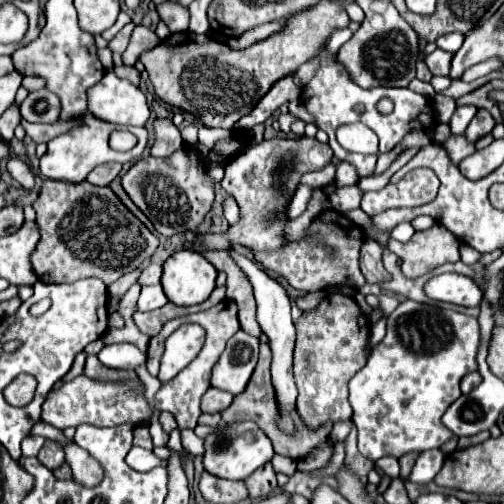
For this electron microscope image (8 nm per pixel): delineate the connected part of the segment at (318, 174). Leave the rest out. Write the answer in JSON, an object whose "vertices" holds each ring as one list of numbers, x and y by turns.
{"vertices":[[328,164,328,166,322,168,322,170,304,174,302,184,308,184,308,186,312,186,312,188,322,188,322,186,330,184,332,180,334,180,334,164]]}

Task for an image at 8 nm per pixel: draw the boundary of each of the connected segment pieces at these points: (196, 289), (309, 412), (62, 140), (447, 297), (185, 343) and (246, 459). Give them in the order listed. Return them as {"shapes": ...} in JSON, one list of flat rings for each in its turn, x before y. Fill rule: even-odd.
{"shapes":[[[178,250,164,262,162,288,178,306,202,304,216,288,218,270,194,250]],[[334,293,324,298,314,310,306,310,296,320,296,346,294,346,294,380,298,386,296,408,304,418,306,426,322,426,326,422,348,420,352,416,352,406,348,402,348,382,366,364,366,346,370,338,370,320,360,310,353,297]],[[90,112,84,114,84,118,80,120,78,126,74,126,72,130,56,136,54,140,48,142,48,152,40,158,40,172,46,178,52,180,68,180,68,182,82,182,86,180,86,176,100,164,106,162,120,162,120,164,134,164,142,158,142,152,148,144,148,130,146,128,136,128,136,126,116,126,110,122,104,122,96,116,92,116],[112,130,128,130,132,134,136,134,138,144,128,150,128,152,114,152,108,146,108,136]],[[440,274,426,284,426,294,432,300,450,302,458,306,480,306,482,290,480,286,462,274]],[[184,324,172,336,168,336,166,352,160,364,160,382,172,380,182,368,186,368,192,358,198,356,204,344,204,328,198,324]],[[232,422,222,424,218,430,204,438,204,468,212,476,226,478,226,480,246,480,254,470,268,464,274,458,274,448,270,438,258,428,256,422]]]}

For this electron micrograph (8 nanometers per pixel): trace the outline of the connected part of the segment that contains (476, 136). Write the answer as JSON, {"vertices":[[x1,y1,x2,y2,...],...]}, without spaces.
{"vertices":[[480,108,480,110,476,112,476,116,472,118,472,122,468,124,468,128,466,128,466,140,468,140,470,144,476,144,482,136,486,136,486,134,492,132,494,124,496,124,496,122,494,122,492,114,490,114,488,110]]}

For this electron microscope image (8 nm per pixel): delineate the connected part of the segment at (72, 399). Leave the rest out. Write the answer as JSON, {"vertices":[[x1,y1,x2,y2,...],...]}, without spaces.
{"vertices":[[78,376,60,388,54,388,52,394,46,396,42,404,42,420,52,424,58,430,78,426,78,424,94,424,94,426,118,426,124,422,132,422,138,426,140,422,150,420,152,410,146,404,144,392,138,392,132,382,96,382,86,376]]}

